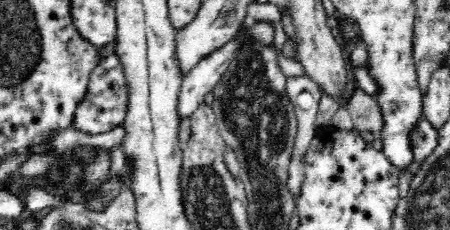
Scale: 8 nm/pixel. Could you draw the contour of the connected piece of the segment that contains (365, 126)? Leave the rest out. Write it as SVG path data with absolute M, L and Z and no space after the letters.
M356 87L346 100L345 105L351 114L352 124L358 130L368 130L378 137L383 116L381 116L381 108L375 98Z

